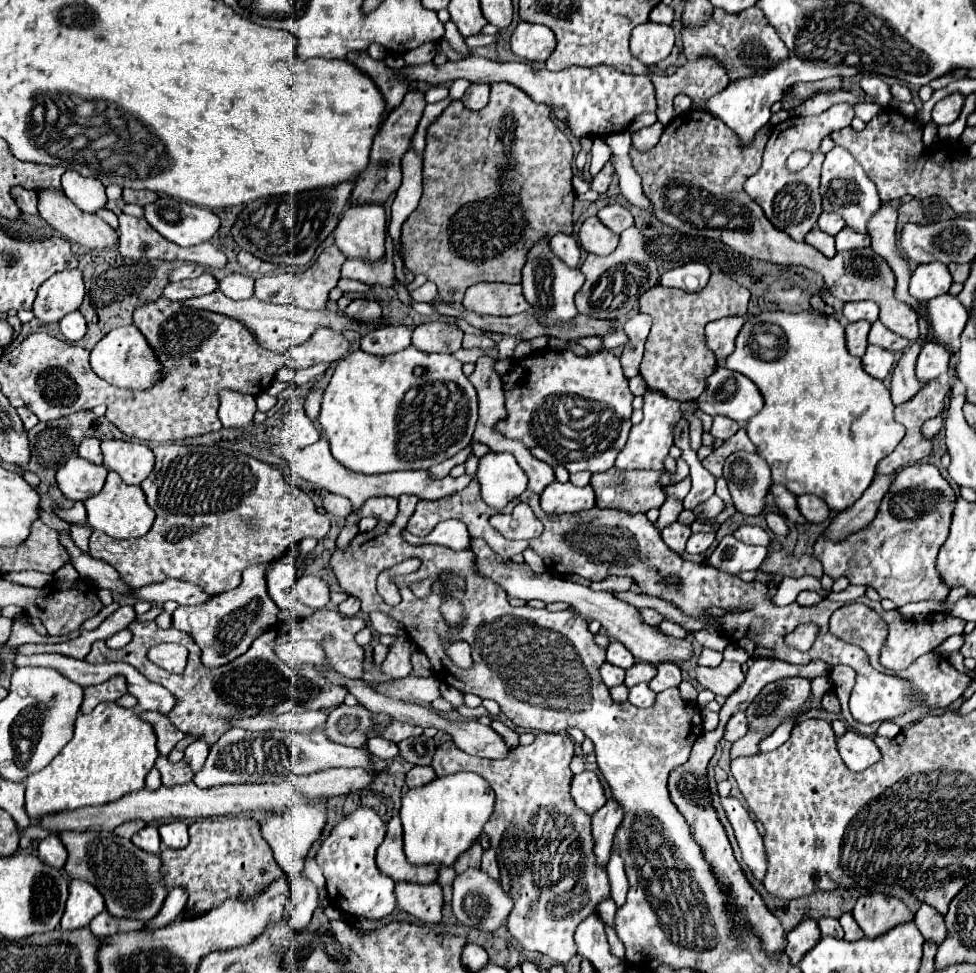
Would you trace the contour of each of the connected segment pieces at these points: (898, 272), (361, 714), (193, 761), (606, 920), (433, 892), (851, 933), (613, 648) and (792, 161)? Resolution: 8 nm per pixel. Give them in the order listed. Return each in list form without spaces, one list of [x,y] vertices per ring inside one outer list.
[[[882,205],[880,211],[870,219],[868,233],[872,237],[872,249],[880,257],[884,257],[894,275],[896,275],[896,297],[908,305],[912,305],[918,311],[918,301],[908,295],[908,261],[902,257],[898,243],[896,243],[896,209],[890,205]]]
[[[338,705],[328,717],[324,733],[334,743],[342,743],[346,747],[362,747],[366,743],[366,733],[370,727],[372,721],[366,709],[362,709],[360,705],[356,707]]]
[[[196,740],[186,747],[186,751],[184,751],[184,759],[190,763],[192,771],[198,773],[198,771],[202,769],[202,765],[204,765],[208,753],[208,744],[204,741]]]
[[[612,898],[603,900],[597,906],[597,912],[605,925],[614,927],[614,917],[617,907]]]
[[[400,881],[394,887],[396,907],[422,923],[438,925],[442,921],[442,889],[438,883],[416,885]]]
[[[844,913],[844,915],[840,917],[840,925],[842,925],[842,929],[844,929],[844,939],[846,939],[846,941],[856,941],[856,939],[864,937],[864,933],[862,933],[862,929],[858,927],[858,923],[854,921],[852,913]]]
[[[612,641],[608,645],[608,663],[616,665],[616,667],[622,667],[622,669],[630,669],[634,665],[634,655],[626,649],[626,645],[622,645],[618,641]]]
[[[797,150],[788,157],[788,161],[786,161],[786,167],[790,167],[794,173],[798,171],[798,169],[804,169],[812,158],[811,153],[804,150]]]

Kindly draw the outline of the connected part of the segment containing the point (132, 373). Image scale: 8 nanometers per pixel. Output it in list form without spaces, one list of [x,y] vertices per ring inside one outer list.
[[[134,325],[116,327],[108,335],[104,335],[90,353],[90,365],[98,377],[122,389],[146,389],[152,387],[160,377],[160,363],[154,351],[148,347],[144,335],[134,329]]]

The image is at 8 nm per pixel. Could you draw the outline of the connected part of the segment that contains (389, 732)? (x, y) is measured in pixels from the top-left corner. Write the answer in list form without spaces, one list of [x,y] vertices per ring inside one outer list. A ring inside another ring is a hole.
[[[394,721],[388,729],[386,729],[386,733],[382,733],[382,737],[386,737],[386,739],[390,739],[390,741],[396,741],[396,743],[400,743],[402,739],[406,739],[406,737],[418,737],[423,733],[423,728],[414,727],[414,725],[408,725],[408,723],[400,723],[400,721]]]

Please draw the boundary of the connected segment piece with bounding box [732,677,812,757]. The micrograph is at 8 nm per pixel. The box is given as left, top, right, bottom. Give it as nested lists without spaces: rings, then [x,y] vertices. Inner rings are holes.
[[[782,679],[782,681],[776,681],[776,683],[768,683],[762,693],[750,703],[750,707],[746,709],[746,717],[750,721],[750,731],[748,735],[744,735],[742,739],[738,739],[734,745],[732,745],[732,757],[740,757],[740,755],[756,755],[758,753],[758,743],[762,737],[770,735],[778,725],[782,725],[788,717],[794,717],[794,715],[800,715],[806,701],[810,699],[812,695],[812,689],[810,689],[810,681],[808,679]]]

